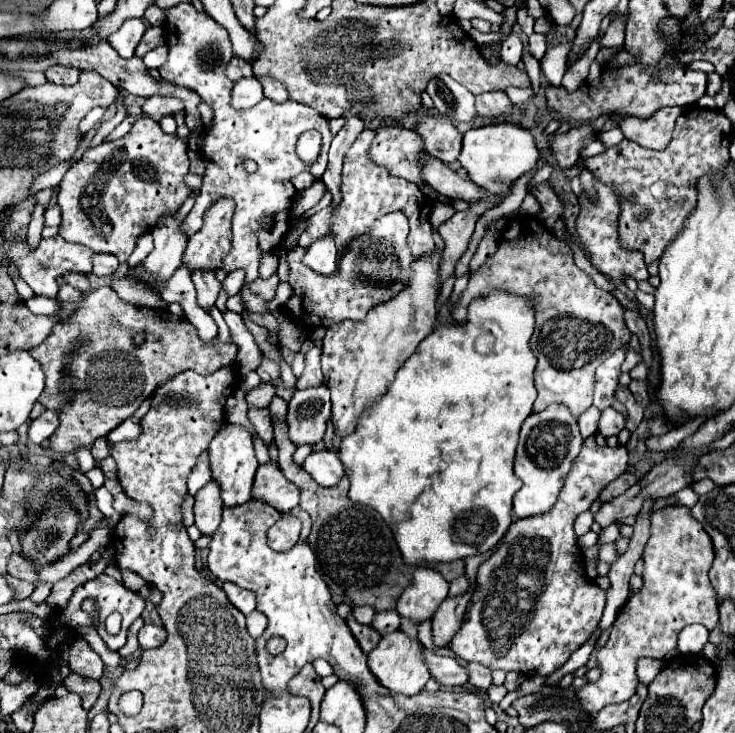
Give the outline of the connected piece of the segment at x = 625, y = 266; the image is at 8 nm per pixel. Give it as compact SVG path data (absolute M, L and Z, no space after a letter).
M594 182L596 192L598 192L598 200L596 202L588 202L586 196L582 196L580 204L580 216L576 222L576 232L582 240L582 244L586 246L586 250L590 252L590 260L594 264L596 270L600 270L602 274L620 280L624 274L632 276L636 282L640 280L648 280L648 270L644 264L644 258L640 252L630 252L620 248L618 244L618 230L616 230L616 218L620 214L620 202L618 202L618 194L612 190L612 186L602 184L602 182Z

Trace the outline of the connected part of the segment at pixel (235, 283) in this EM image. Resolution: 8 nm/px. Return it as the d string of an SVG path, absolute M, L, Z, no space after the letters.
M232 270L232 272L228 272L226 280L222 282L222 286L228 290L228 296L238 294L242 284L244 284L244 270Z

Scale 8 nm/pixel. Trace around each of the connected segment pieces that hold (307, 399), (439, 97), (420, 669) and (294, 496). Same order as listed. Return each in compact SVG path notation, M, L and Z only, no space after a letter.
M316 386L306 390L296 390L288 404L288 428L290 440L298 446L304 442L318 444L326 432L330 418L330 394L328 388Z
M448 74L432 78L426 92L434 100L434 108L454 122L470 122L476 116L474 96Z
M402 630L382 636L378 646L368 654L368 668L374 674L374 678L378 680L378 684L388 688L392 694L414 696L414 694L422 692L424 684L428 682L428 670L420 656L420 646L422 646L420 642L412 642Z
M270 460L268 464L260 464L256 470L256 478L252 484L252 496L274 506L278 512L286 514L294 506L298 506L300 490L284 478L278 464Z

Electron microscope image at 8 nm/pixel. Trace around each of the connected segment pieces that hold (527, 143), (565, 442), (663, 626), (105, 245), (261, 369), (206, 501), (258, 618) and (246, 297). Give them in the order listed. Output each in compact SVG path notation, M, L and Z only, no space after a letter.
M502 122L502 124L490 124L490 126L468 130L462 138L462 152L458 160L476 186L482 186L492 194L506 196L520 176L536 170L538 150L528 130L516 124Z
M548 406L548 410L540 414L530 414L524 420L516 448L516 468L514 468L514 474L522 480L522 488L516 492L512 506L516 518L544 514L554 506L558 492L564 484L564 478L570 472L570 466L578 456L580 448L582 448L582 436L576 418L572 418L572 414L564 410L564 406Z
M672 504L652 514L652 536L642 554L644 584L622 606L608 642L598 650L602 670L600 680L576 690L576 694L580 694L580 706L584 706L586 714L598 714L598 710L608 704L626 702L638 686L636 660L642 656L664 658L676 648L678 634L684 626L698 622L710 632L714 630L718 624L718 594L708 582L712 558L712 540L708 540L700 522L688 516L686 506Z
M152 118L136 120L124 138L88 148L82 160L64 174L58 190L58 206L62 210L58 234L66 242L114 254L124 264L136 240L150 232L162 216L178 212L186 200L184 174L188 166L188 146L182 138L162 132Z
M266 356L262 358L262 364L258 366L258 376L262 378L262 382L272 382L274 378L278 378L280 376L280 368L272 362L272 360L268 360Z
M208 482L198 494L194 504L194 524L202 536L212 536L220 526L222 506L220 506L220 492L216 482Z
M254 610L252 614L246 616L246 628L254 638L260 638L262 632L266 630L268 620L264 614L260 614L258 610Z
M242 290L242 300L244 300L244 306L252 312L266 312L266 300L262 298L256 298L256 294L252 294L250 290Z

